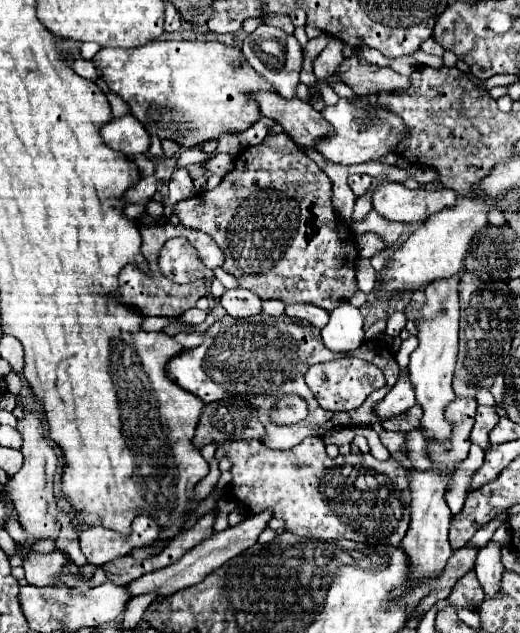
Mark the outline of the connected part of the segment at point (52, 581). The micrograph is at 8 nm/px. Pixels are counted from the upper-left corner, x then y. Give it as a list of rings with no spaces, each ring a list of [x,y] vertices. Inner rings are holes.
[[[28,547],[20,549],[20,555],[24,555],[24,571],[26,571],[26,581],[34,587],[66,587],[74,591],[74,587],[68,587],[66,583],[60,581],[62,569],[66,565],[66,557],[60,551],[54,551],[50,555],[26,555]]]

